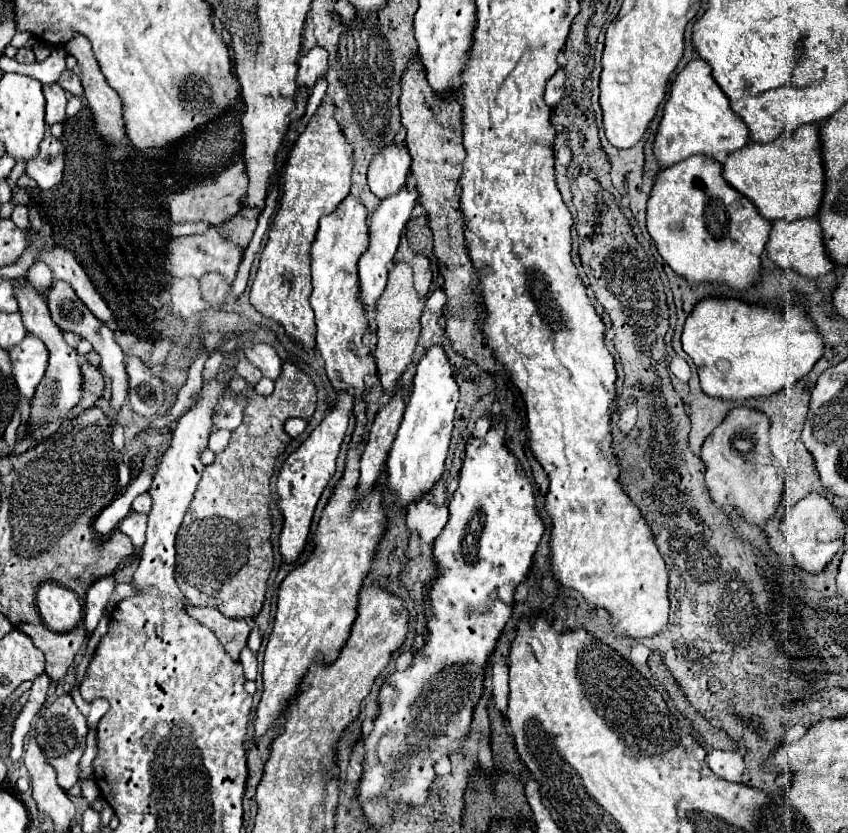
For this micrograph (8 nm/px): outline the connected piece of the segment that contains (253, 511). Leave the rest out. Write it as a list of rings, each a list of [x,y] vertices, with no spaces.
[[[286,362],[282,374],[276,378],[276,388],[270,396],[258,396],[246,382],[232,382],[232,390],[248,394],[248,406],[244,410],[244,422],[232,432],[230,444],[224,452],[216,454],[216,462],[206,466],[202,480],[194,492],[194,500],[184,516],[184,522],[176,536],[176,582],[192,606],[212,606],[224,612],[228,618],[252,620],[260,610],[266,594],[266,580],[272,572],[272,516],[270,516],[270,478],[276,466],[276,458],[290,444],[290,436],[284,432],[284,422],[296,416],[312,416],[316,408],[316,388],[312,380]]]

